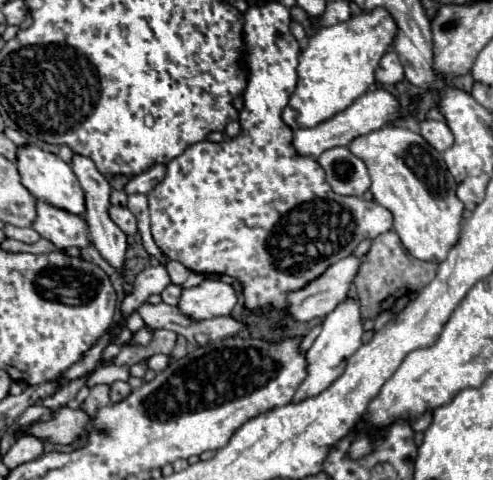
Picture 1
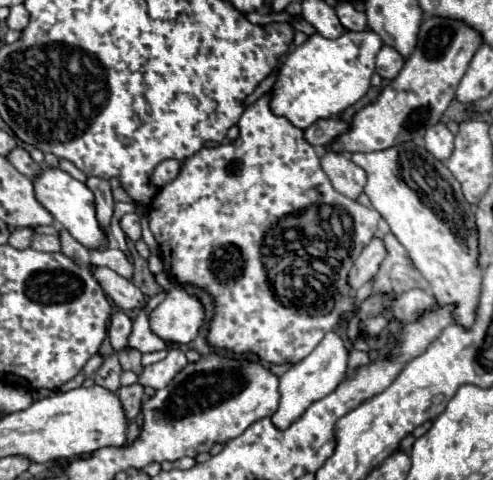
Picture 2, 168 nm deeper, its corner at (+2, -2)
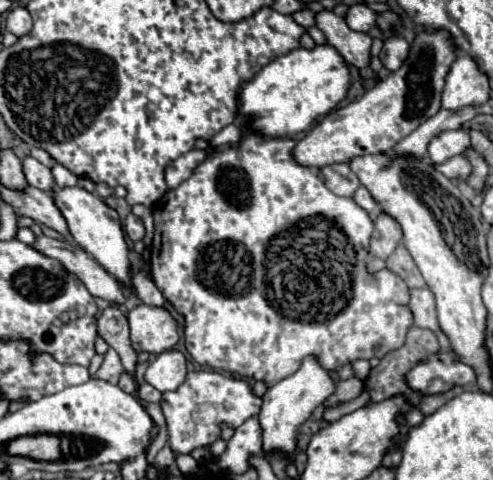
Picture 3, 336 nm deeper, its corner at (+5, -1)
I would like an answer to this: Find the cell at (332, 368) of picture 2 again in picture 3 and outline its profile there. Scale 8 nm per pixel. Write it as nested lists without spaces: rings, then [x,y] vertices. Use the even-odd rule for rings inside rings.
[[[307,357],[299,371],[295,371],[291,377],[279,381],[267,393],[263,395],[261,413],[257,415],[261,429],[263,429],[263,451],[265,453],[285,453],[291,455],[297,447],[297,435],[299,427],[309,419],[315,407],[319,407],[331,393],[335,391],[333,379],[329,377],[329,371],[321,369],[321,365],[315,361],[315,357]]]

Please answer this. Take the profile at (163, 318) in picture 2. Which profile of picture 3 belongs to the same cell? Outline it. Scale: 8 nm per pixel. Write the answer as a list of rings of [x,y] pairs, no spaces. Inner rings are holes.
[[[139,305],[127,315],[127,319],[131,329],[131,347],[137,353],[147,351],[159,355],[173,349],[179,341],[177,321],[167,309]]]

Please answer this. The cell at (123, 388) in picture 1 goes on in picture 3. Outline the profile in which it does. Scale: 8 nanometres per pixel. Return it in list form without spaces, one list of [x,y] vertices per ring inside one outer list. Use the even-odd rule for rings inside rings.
[[[143,383],[139,385],[139,397],[145,399],[145,401],[153,401],[153,403],[159,403],[161,401],[161,391],[157,391],[155,387],[151,387],[149,383]]]

